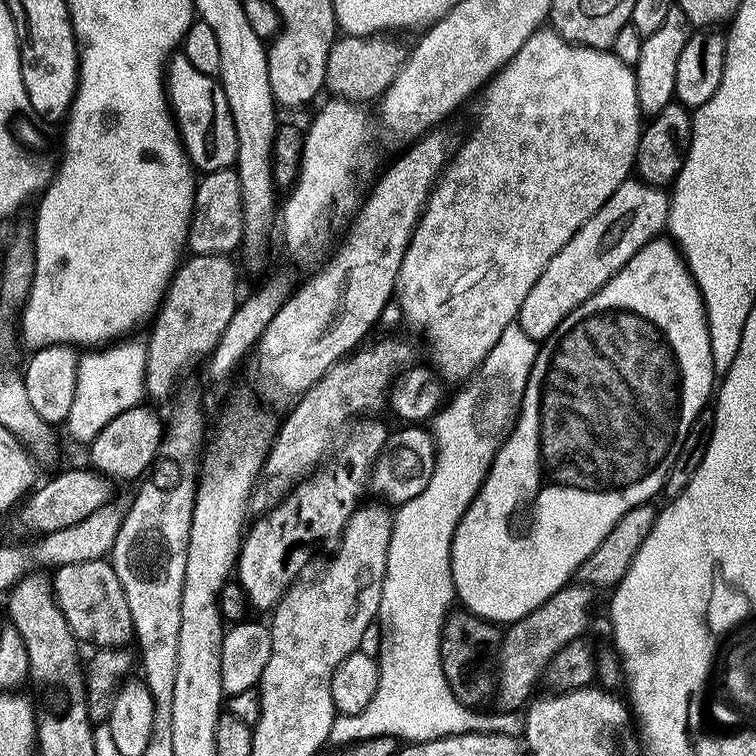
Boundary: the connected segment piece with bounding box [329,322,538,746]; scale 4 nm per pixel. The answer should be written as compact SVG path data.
M519 323L506 326L502 338L494 342L494 350L486 354L472 379L431 421L430 431L437 451L434 474L430 474L426 490L422 490L418 498L410 498L410 502L399 505L393 515L378 615L380 677L377 690L362 712L337 715L329 738L331 745L349 746L378 735L394 736L400 742L419 742L493 727L490 717L483 716L483 711L469 708L456 697L454 690L450 690L440 661L440 642L444 621L454 604L454 530L470 502L479 494L498 450L516 425L537 347L537 341L531 340Z

